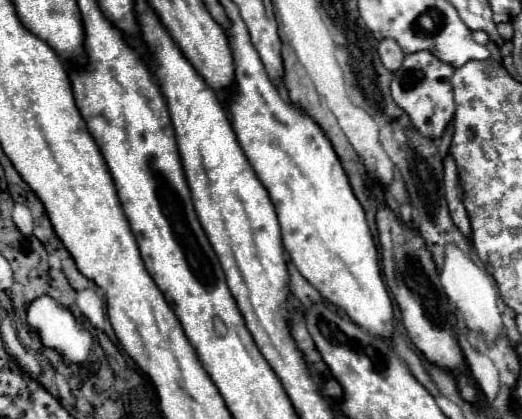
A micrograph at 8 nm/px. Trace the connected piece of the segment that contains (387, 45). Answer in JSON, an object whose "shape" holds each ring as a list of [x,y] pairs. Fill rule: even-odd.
{"shape":[[[382,39],[380,45],[378,45],[378,53],[380,53],[380,59],[382,59],[384,67],[388,67],[390,71],[400,69],[404,53],[402,53],[402,49],[398,47],[398,43],[394,39]]]}

